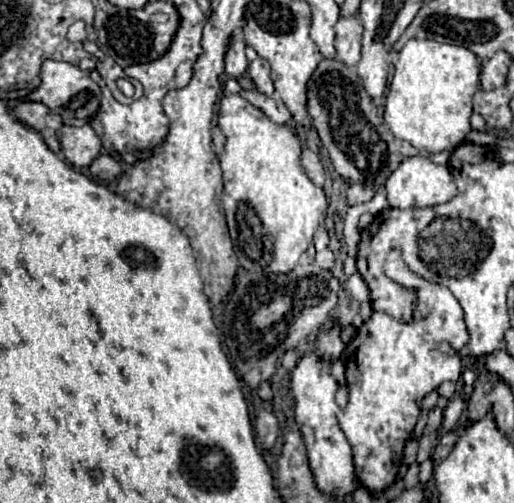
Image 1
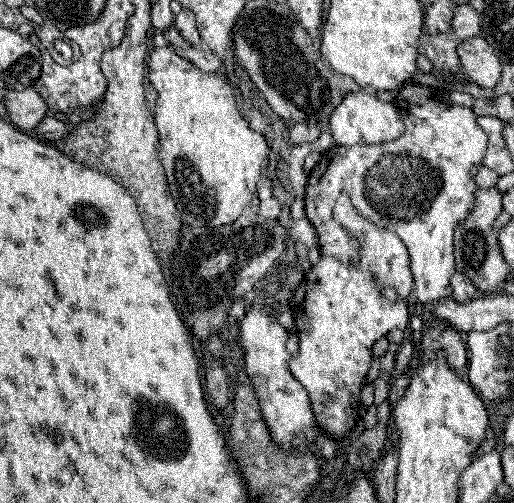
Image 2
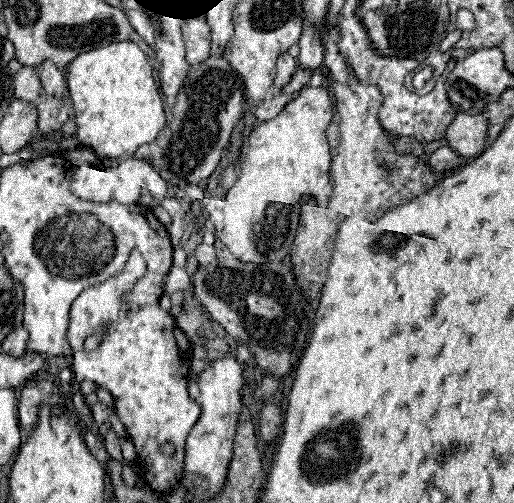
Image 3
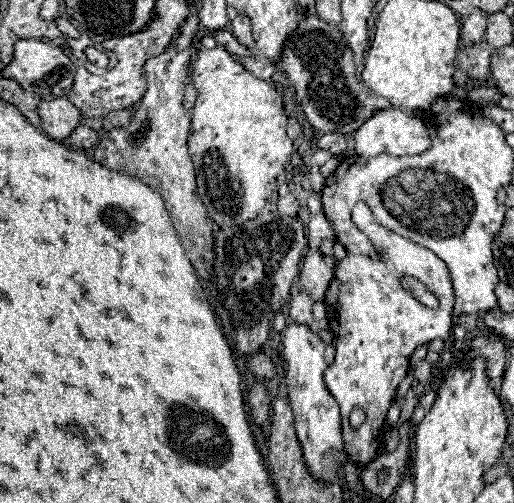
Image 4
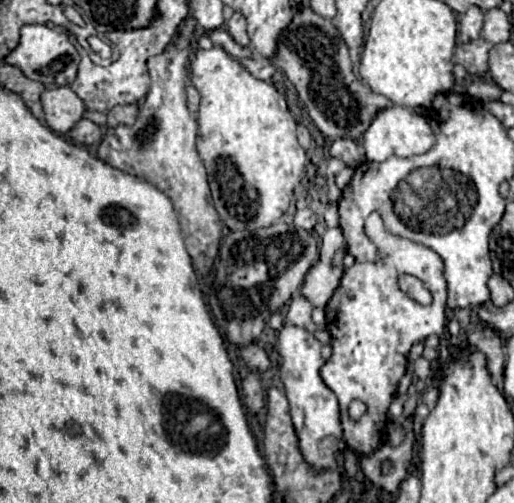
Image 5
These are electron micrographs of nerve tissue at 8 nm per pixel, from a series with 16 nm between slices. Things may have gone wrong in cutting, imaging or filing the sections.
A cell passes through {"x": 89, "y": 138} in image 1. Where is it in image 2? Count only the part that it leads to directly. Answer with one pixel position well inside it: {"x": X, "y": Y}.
{"x": 27, "y": 109}

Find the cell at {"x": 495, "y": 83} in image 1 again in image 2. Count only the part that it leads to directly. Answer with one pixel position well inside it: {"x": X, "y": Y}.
{"x": 438, "y": 18}

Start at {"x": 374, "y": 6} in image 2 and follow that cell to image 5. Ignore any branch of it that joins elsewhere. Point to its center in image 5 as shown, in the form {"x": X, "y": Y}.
{"x": 408, "y": 56}

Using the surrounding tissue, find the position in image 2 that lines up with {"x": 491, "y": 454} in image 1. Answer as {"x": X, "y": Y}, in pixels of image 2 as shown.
{"x": 445, "y": 393}

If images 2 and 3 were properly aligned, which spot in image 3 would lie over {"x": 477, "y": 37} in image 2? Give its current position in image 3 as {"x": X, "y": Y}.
{"x": 17, "y": 101}

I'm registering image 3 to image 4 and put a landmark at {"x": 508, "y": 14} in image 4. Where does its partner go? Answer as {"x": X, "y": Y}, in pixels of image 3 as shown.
{"x": 17, "y": 69}

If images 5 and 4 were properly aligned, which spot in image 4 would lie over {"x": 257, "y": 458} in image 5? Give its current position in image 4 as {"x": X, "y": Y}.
{"x": 261, "y": 473}

